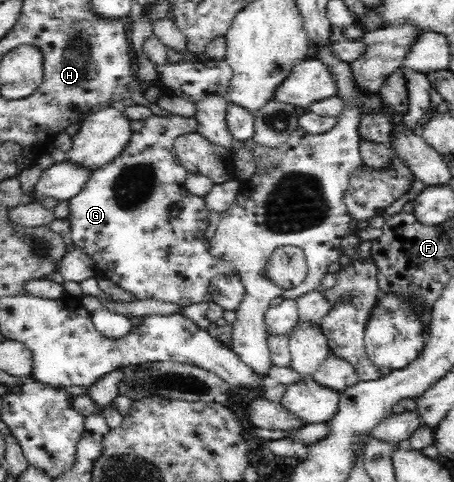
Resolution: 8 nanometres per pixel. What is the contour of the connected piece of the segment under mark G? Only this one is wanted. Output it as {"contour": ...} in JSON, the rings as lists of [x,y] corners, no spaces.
{"contour":[[[173,114],[171,118],[154,115],[131,121],[130,127],[131,138],[126,148],[112,162],[92,171],[82,190],[69,200],[66,220],[70,225],[74,245],[80,252],[90,256],[99,274],[139,300],[151,298],[171,301],[182,307],[211,302],[208,286],[212,278],[222,274],[237,274],[230,263],[210,254],[204,232],[210,224],[208,217],[211,210],[206,207],[203,197],[188,192],[185,182],[189,170],[179,163],[174,152],[174,142],[179,136],[196,132],[196,119]]]}

